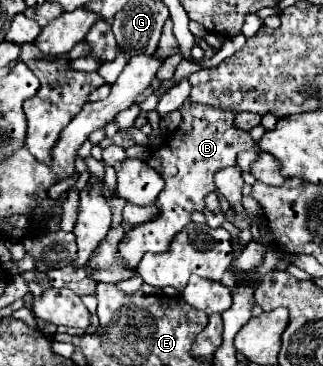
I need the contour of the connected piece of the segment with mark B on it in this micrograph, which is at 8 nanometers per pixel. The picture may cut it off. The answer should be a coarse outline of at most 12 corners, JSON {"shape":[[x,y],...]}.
{"shape":[[180,106],[148,164],[166,182],[156,220],[118,244],[126,268],[204,210],[214,174],[252,148],[234,112]]}

